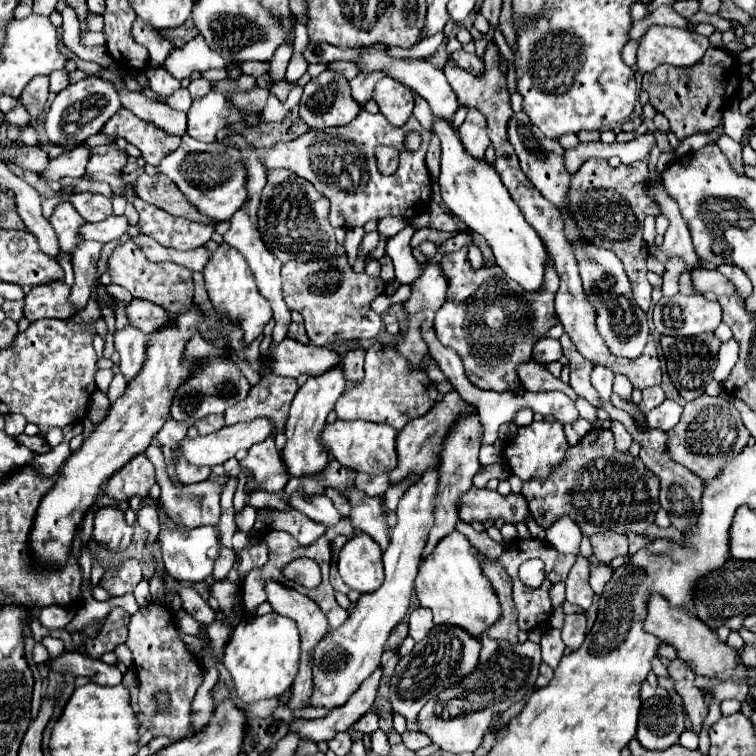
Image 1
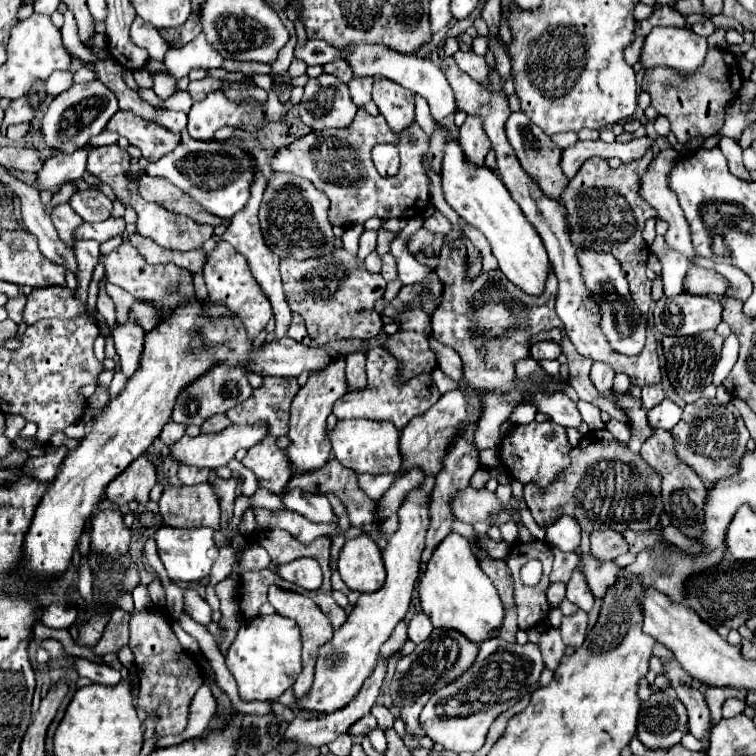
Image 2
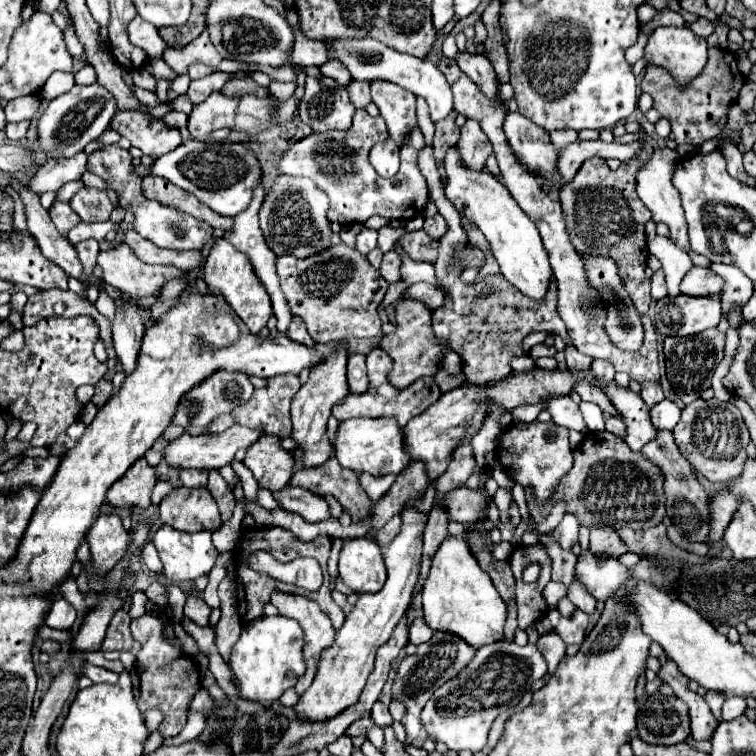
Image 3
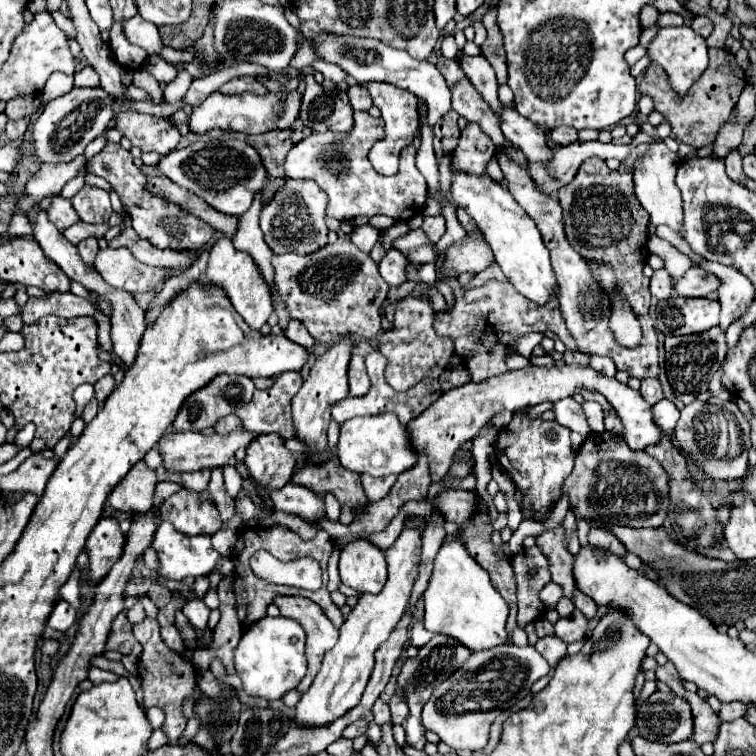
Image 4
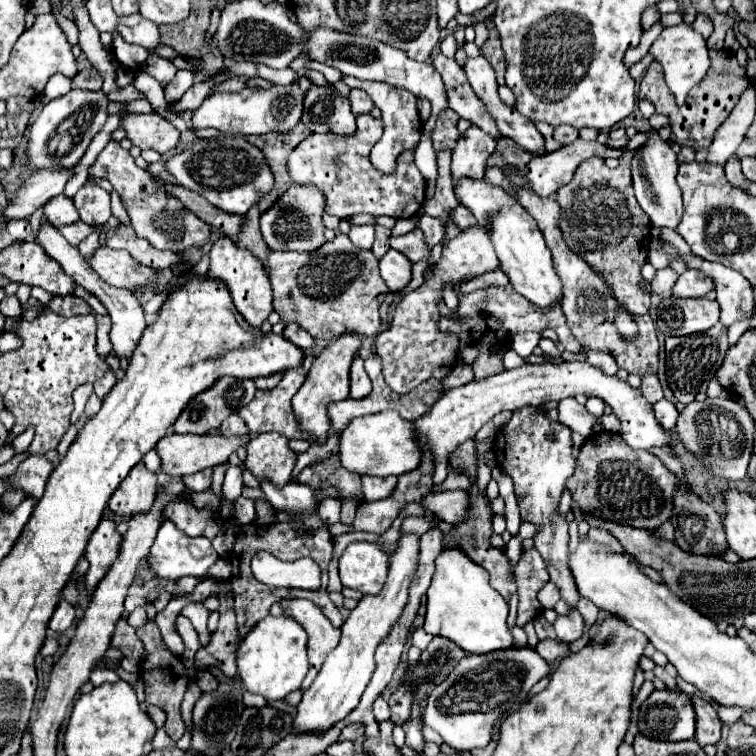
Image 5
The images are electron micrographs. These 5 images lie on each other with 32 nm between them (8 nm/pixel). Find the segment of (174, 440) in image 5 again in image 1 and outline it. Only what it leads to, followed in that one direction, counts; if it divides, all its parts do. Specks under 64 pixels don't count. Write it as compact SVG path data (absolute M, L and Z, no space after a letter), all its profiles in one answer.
M254 418L250 422L240 422L234 426L224 426L208 436L186 438L180 446L186 460L196 466L216 466L224 464L238 450L248 450L250 446L266 440L274 434L274 422L268 418Z

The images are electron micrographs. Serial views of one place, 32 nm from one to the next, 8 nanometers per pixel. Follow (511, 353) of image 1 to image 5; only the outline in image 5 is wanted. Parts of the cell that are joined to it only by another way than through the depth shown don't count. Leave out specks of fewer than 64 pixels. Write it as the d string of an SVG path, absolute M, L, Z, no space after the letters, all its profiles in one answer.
M492 284L486 288L474 290L470 294L458 294L456 318L442 316L438 320L438 328L444 334L456 334L460 338L458 352L462 352L464 348L476 348L480 352L480 356L470 364L474 370L474 380L482 380L482 378L488 378L488 376L494 376L494 374L500 374L506 370L502 364L502 352L508 350L508 340L516 334L542 332L546 328L552 328L552 330L556 330L556 334L564 346L572 346L570 344L572 336L568 334L568 326L566 326L562 308L556 304L552 304L550 308L538 308L524 296L516 294L516 290L510 284L506 284L506 286Z

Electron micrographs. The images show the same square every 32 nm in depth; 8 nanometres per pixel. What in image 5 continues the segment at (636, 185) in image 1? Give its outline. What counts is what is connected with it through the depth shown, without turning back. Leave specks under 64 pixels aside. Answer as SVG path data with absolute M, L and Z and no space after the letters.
M628 152L620 158L616 170L610 170L600 158L584 160L572 182L558 190L558 204L562 208L560 228L566 244L576 254L600 272L610 274L610 286L618 302L622 302L632 314L646 314L650 308L650 294L640 288L640 282L646 282L640 270L648 260L650 220L632 190L632 158L634 154Z

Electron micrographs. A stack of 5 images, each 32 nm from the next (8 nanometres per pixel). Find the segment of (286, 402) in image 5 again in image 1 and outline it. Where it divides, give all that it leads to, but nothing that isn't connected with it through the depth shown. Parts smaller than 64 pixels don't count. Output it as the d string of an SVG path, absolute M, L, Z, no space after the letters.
M264 374L262 380L250 388L248 396L224 412L226 426L254 420L256 416L268 416L276 424L276 432L284 432L288 408L292 402L290 394L296 394L298 386L294 378L276 374Z

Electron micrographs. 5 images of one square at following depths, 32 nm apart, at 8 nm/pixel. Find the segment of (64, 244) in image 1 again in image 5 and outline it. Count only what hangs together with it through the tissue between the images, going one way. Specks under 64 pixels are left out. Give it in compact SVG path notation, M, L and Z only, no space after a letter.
M60 194L60 196L54 196L46 206L44 206L44 214L48 216L48 222L54 224L56 228L62 228L62 226L68 226L68 224L74 224L80 220L78 216L78 210L74 208L72 204L72 198Z

